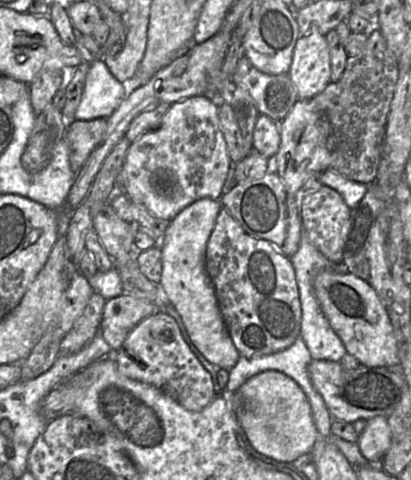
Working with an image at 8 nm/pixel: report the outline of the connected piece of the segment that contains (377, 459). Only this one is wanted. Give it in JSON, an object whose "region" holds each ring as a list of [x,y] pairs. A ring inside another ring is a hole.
{"region":[[[376,416],[367,420],[367,426],[359,435],[357,445],[369,463],[381,463],[391,446],[392,433],[388,417]]]}

